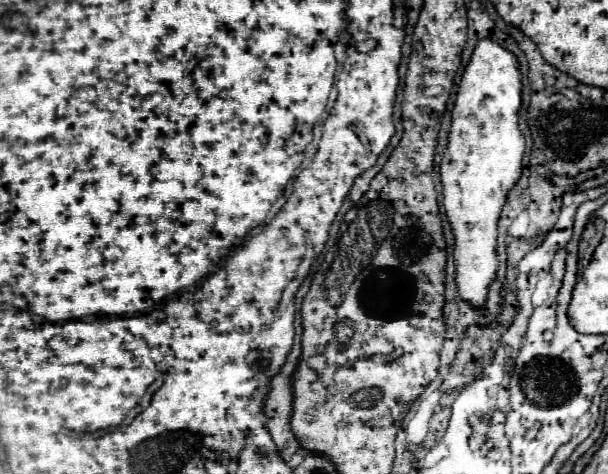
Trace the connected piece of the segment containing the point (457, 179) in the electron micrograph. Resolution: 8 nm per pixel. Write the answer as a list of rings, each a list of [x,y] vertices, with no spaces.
[[[482,39],[472,59],[462,75],[454,111],[452,111],[452,127],[448,137],[448,147],[444,151],[440,163],[440,179],[442,179],[442,203],[446,209],[446,217],[452,225],[452,233],[456,239],[454,259],[456,259],[456,285],[460,297],[470,301],[474,307],[482,307],[486,301],[488,285],[496,277],[498,257],[496,257],[496,225],[500,211],[506,203],[506,195],[512,185],[522,175],[522,155],[524,155],[524,135],[518,129],[518,109],[522,105],[522,85],[520,85],[520,71],[518,59],[502,49],[492,39]]]

